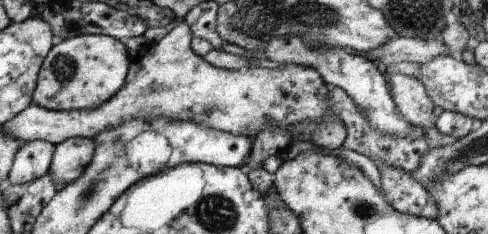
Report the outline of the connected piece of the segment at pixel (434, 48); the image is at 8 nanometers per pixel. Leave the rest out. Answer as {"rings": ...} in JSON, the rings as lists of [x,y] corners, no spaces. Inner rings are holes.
{"rings":[[[394,37],[381,47],[369,51],[369,59],[377,63],[381,72],[387,72],[393,66],[400,63],[422,63],[432,60],[446,50],[443,42],[434,39],[417,39],[408,37]]]}

